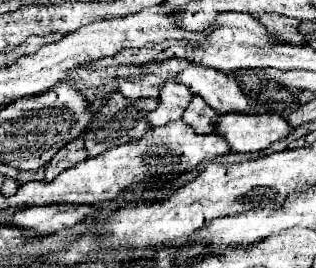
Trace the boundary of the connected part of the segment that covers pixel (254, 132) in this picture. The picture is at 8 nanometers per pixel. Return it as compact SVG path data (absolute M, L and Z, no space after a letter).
M235 114L217 116L215 134L223 136L233 152L259 152L271 142L285 138L291 126L283 116L249 116Z

